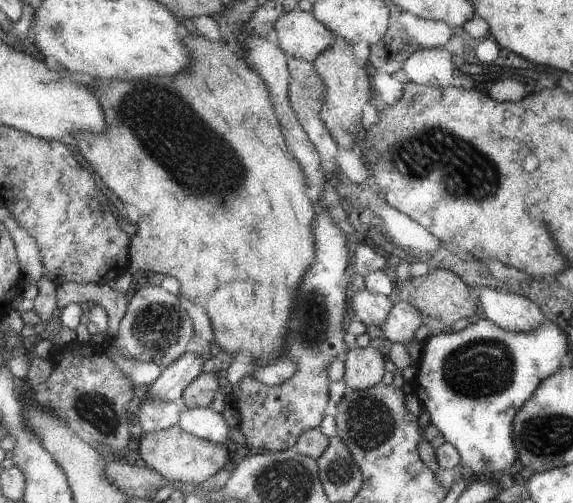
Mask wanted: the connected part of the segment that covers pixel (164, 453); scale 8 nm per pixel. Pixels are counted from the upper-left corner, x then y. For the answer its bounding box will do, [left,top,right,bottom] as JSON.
[138,425,230,485]

